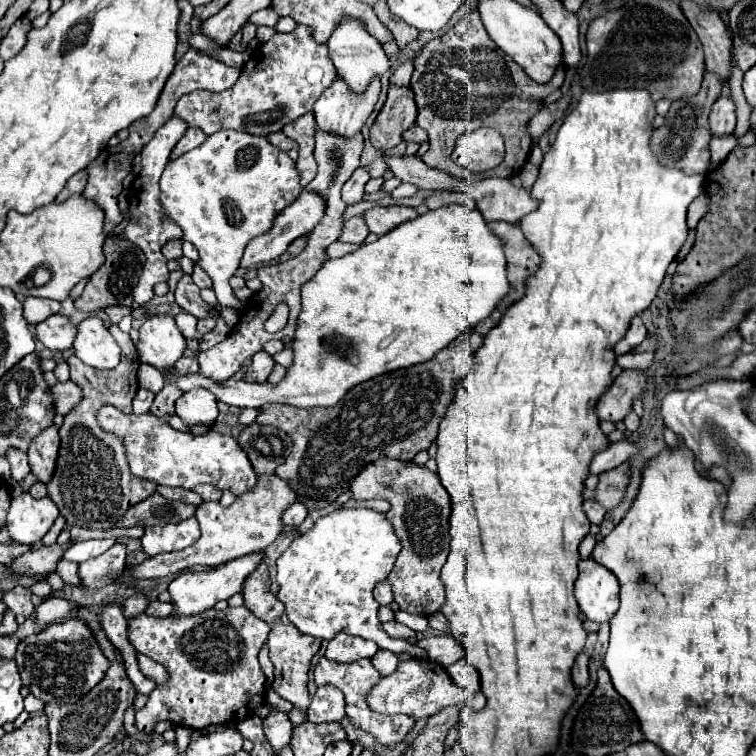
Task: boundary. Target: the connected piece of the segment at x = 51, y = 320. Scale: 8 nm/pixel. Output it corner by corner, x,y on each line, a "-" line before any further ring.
52,315
44,319
42,323
34,325
36,339
50,351
64,351
72,347
74,335
76,335
76,325
68,321
64,315

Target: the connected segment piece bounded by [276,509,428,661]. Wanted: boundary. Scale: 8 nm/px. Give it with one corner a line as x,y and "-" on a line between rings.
336,509
320,517
310,531
296,537
278,557
278,599
286,605
290,621
306,635
328,641
338,631
344,631
348,635
372,639
382,649
408,653
412,659
426,661
428,653
420,645
390,639
382,631
378,619
380,605
372,597
374,585
388,577
400,549
402,545
384,513
372,509

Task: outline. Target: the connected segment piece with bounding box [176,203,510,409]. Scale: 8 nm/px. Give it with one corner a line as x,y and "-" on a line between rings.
450,203
418,215
394,227
374,243
364,243
340,259
326,259
322,269
302,285
302,313
292,345
294,365
288,367
282,383
266,387
266,383
258,385
228,379
218,385
194,373
178,379
176,387
190,391
202,385
210,389
218,401
234,407
262,407
266,403
288,403
306,409
334,407
354,385
388,371
430,361
430,357
452,343
460,333
484,321
510,291
508,261
502,247
502,239
488,229
478,209

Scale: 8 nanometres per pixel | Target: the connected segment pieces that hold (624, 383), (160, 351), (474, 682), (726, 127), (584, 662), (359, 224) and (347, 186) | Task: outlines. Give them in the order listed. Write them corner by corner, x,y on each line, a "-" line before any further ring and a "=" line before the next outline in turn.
622,371
612,387
596,403
596,415
600,421
618,423
632,409
634,399
642,399
644,377
640,371
=
150,315
140,327
136,349
142,363
166,371
184,355
186,337
176,327
172,315
=
466,659
456,661
446,671
452,677
452,681
456,685
460,685
464,691
470,691
470,693
480,691
480,675
478,675
478,671
=
720,95
710,111
710,127
714,135
732,133
736,127
736,103
732,95
=
580,653
574,661
574,667
572,667
572,681
574,681
574,687
576,689
582,689
588,685
588,657
584,653
=
352,217
352,219
348,219
348,221
344,223
344,229
342,229
338,241
340,241
340,243
360,245
360,243
364,243
366,235
368,235
368,227
366,227
364,219
362,219
362,217
=
358,167
358,169
352,173
352,177
350,177
350,179
344,183
344,187
342,187
342,199
344,199
346,205
358,203
358,201
362,199
362,195
364,195
364,185
366,185
368,179
370,179
370,175
368,175
368,171
366,171
364,167

